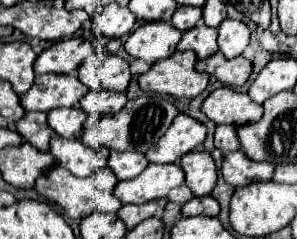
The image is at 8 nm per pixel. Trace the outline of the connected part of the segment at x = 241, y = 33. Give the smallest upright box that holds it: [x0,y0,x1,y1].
[218,19,250,59]

